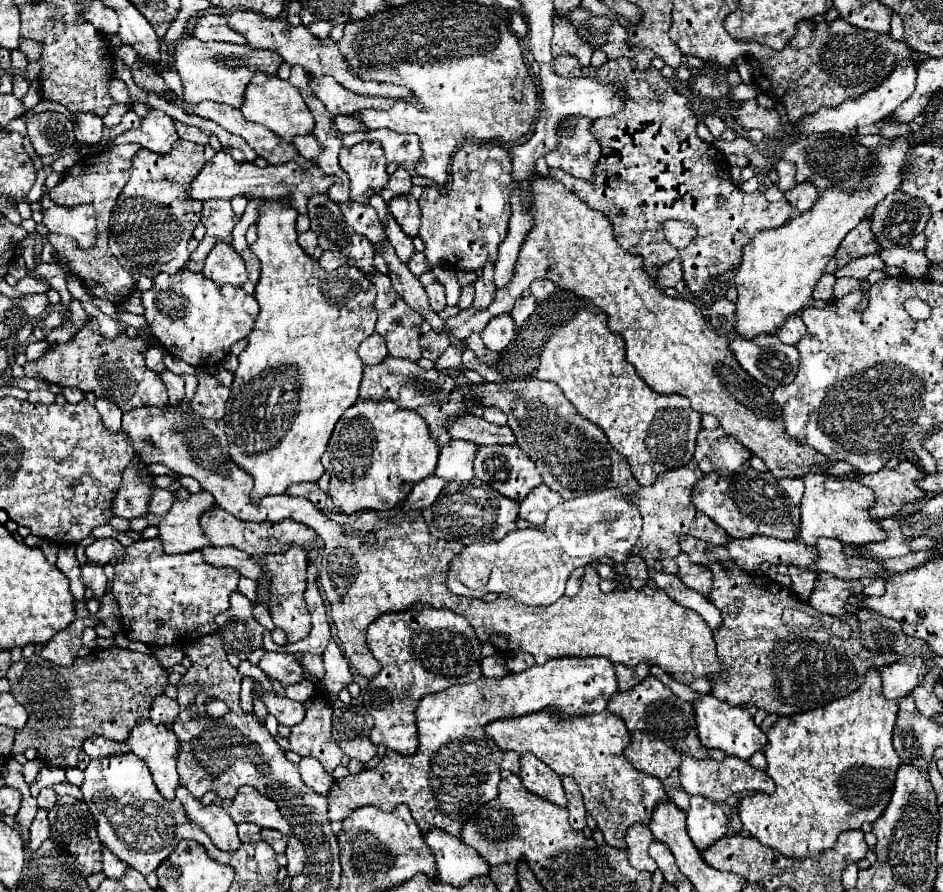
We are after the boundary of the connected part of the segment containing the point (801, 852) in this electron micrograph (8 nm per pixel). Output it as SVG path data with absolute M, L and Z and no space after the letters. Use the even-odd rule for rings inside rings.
M869 669L861 689L853 691L851 695L807 713L779 717L777 723L767 731L769 743L763 749L767 757L767 775L771 775L777 787L771 795L757 793L741 799L739 819L743 829L763 845L769 845L783 855L807 859L833 849L839 833L847 829L861 829L865 821L875 821L891 799L895 771L901 765L891 741L897 709L897 701L889 701L881 693L879 671Z

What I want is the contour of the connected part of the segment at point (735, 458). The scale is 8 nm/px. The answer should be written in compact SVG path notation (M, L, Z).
M721 427L701 429L697 435L695 461L703 473L719 473L729 477L733 473L745 471L749 465L751 453Z

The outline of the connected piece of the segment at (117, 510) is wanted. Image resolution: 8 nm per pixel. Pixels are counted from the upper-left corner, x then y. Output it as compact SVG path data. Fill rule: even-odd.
M133 459L127 471L123 473L121 489L117 491L117 497L113 497L113 513L123 519L141 517L147 511L147 501L151 497L151 475L141 475L139 471L145 467L145 463Z

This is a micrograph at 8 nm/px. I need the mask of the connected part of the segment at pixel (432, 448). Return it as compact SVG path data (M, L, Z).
M381 399L381 401L357 401L353 409L347 409L341 415L341 421L337 421L331 441L327 445L327 451L323 455L323 467L331 475L329 481L329 495L335 503L335 507L343 513L355 513L363 509L375 509L375 511L387 511L393 509L399 501L403 501L411 487L433 475L437 465L439 447L431 441L429 429L421 417L413 411L399 409L393 401Z

